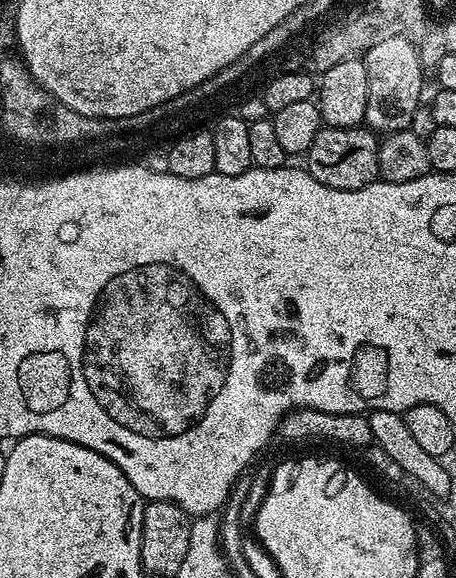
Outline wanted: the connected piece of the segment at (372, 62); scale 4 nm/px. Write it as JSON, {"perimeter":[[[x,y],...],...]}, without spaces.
{"perimeter":[[[407,35],[391,36],[389,40],[369,47],[365,52],[365,62],[368,71],[368,98],[364,113],[366,124],[379,135],[400,133],[402,129],[410,129],[413,111],[421,108],[422,101],[419,100],[423,97],[423,74],[425,74],[423,61],[419,58],[414,42]]]}

